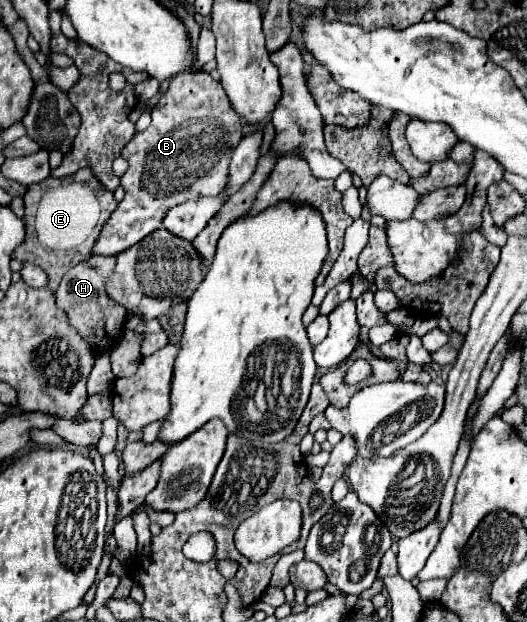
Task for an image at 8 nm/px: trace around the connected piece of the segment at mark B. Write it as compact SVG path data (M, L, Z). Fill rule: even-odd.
M180 72L170 80L168 90L160 98L160 102L152 110L152 124L146 132L134 136L126 148L122 150L122 158L128 160L128 170L120 178L120 186L124 188L124 200L110 214L102 232L92 248L94 256L116 256L118 252L134 246L154 230L162 228L162 220L166 212L186 200L196 200L200 196L216 196L220 188L224 188L224 178L228 172L228 160L232 156L232 148L242 138L242 122L236 112L232 112L230 100L222 86L212 80L206 72Z

